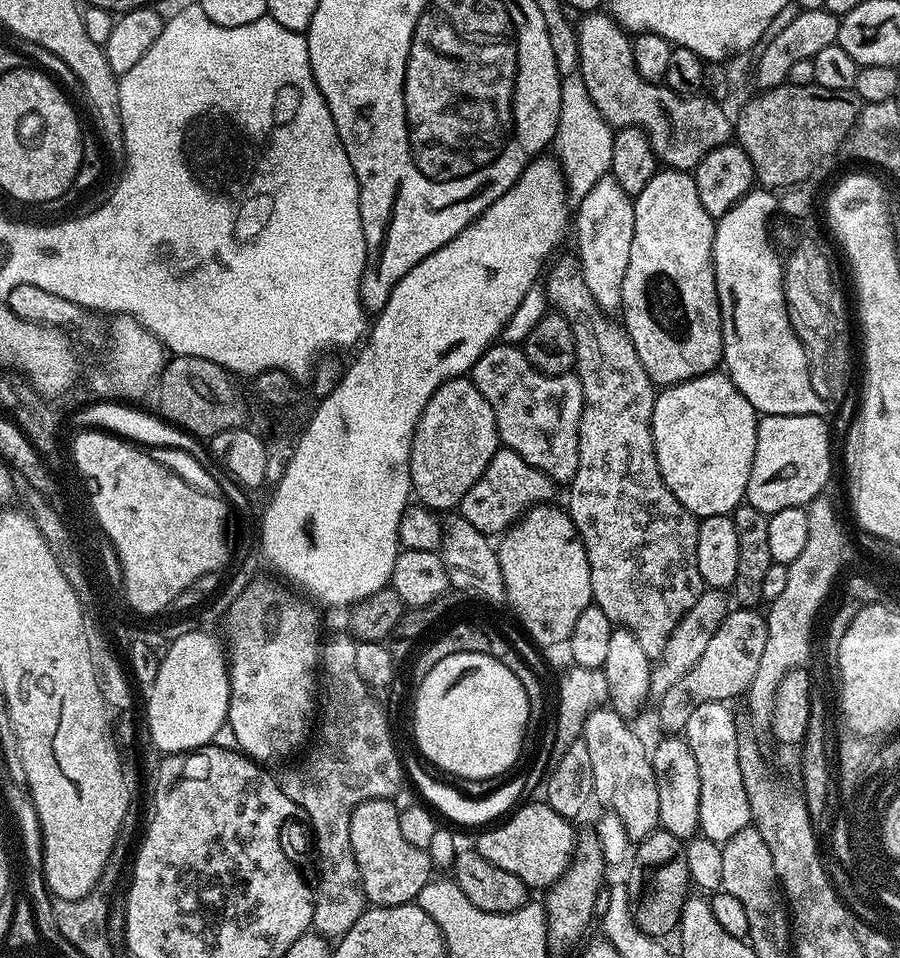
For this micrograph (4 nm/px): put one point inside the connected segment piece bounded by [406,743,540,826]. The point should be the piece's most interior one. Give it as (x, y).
(500, 800)

